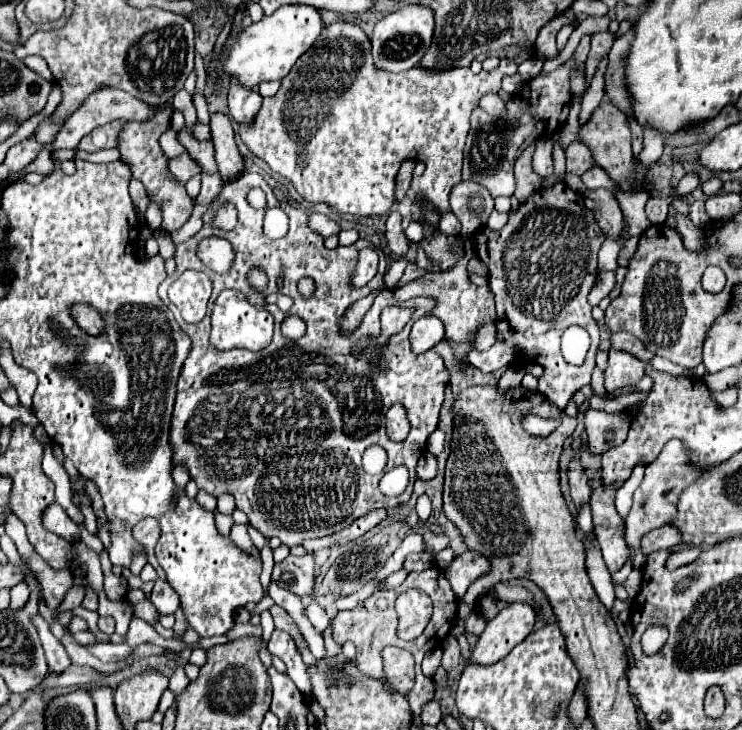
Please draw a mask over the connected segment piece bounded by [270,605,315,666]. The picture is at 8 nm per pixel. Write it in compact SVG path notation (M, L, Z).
M278 605L272 607L270 612L273 617L275 617L275 628L290 634L300 651L301 657L305 664L307 666L313 665L315 658L313 658L307 642L304 640L304 637L302 636L298 626L295 624L290 615Z

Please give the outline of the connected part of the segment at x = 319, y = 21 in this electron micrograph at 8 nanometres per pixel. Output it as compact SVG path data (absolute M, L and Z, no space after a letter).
M301 4L281 6L275 14L263 16L263 20L241 30L239 38L233 40L227 50L223 70L229 76L237 74L239 80L249 88L257 86L263 80L281 80L285 74L289 74L297 58L301 58L301 54L305 54L305 50L313 46L321 30L323 30L323 18L317 8Z

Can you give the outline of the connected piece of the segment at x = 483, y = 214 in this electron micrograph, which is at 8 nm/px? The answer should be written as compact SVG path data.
M459 182L451 190L451 212L461 222L461 236L469 238L477 226L483 226L493 212L493 198L477 182Z

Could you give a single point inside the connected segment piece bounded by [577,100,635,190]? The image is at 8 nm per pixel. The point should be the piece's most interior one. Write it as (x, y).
(606, 133)

